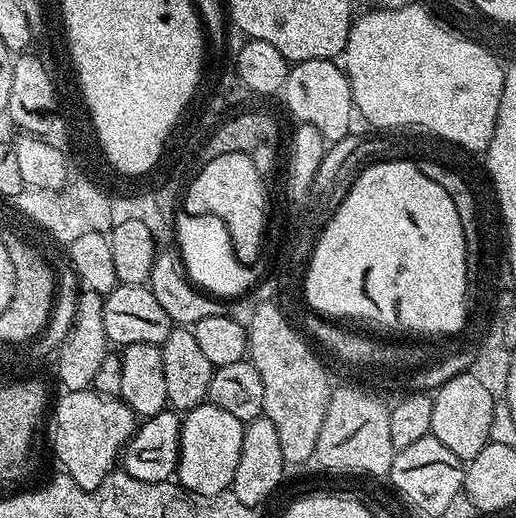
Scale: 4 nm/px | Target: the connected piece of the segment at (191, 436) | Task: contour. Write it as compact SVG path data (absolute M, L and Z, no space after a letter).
M210 401L197 405L182 416L179 429L179 466L177 482L184 491L196 497L224 494L237 473L245 424L233 413Z

